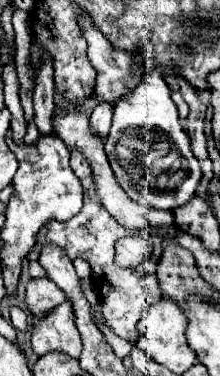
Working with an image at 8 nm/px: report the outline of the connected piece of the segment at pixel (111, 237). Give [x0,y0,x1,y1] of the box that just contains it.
[36,151,154,343]

